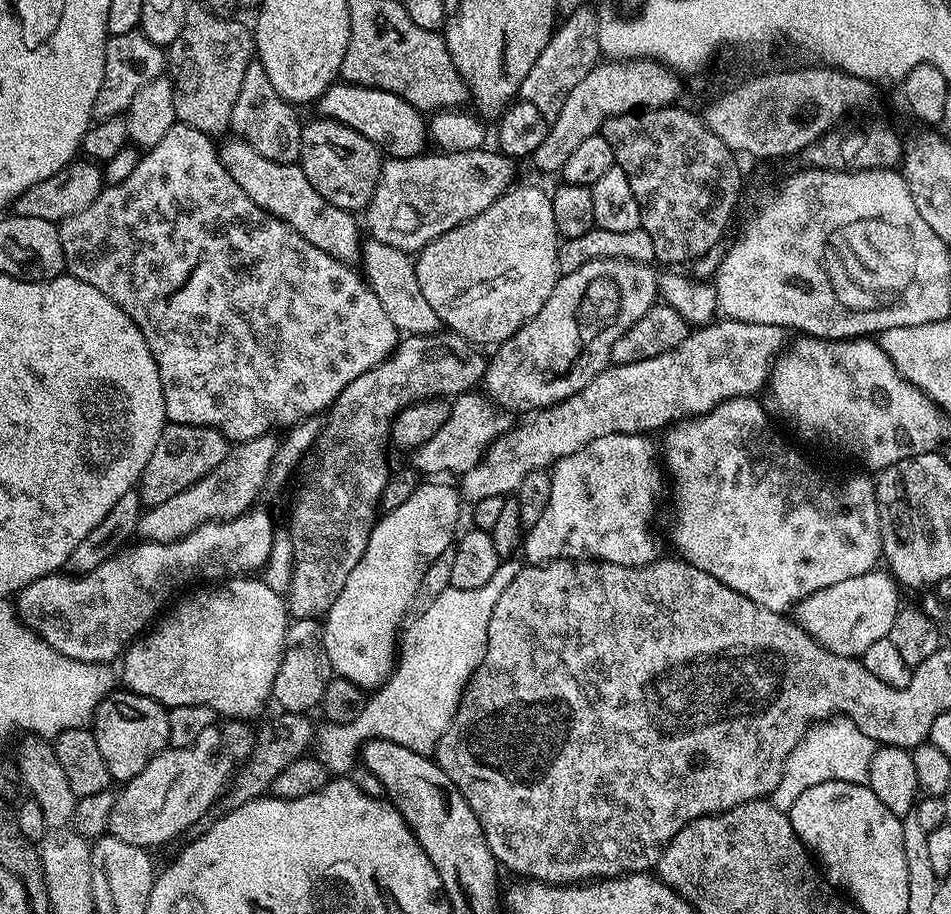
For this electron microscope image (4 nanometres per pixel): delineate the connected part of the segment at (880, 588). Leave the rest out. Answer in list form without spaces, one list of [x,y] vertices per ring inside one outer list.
[[[880,571],[846,578],[846,582],[834,582],[834,586],[826,586],[800,601],[794,609],[796,624],[836,656],[863,657],[873,642],[888,639],[890,626],[894,626],[894,618],[902,607],[901,585],[895,576]]]

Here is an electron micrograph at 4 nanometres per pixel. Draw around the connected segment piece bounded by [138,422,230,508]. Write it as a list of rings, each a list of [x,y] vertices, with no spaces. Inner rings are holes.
[[[165,423],[158,446],[154,446],[154,454],[150,454],[150,462],[146,462],[138,481],[141,505],[153,508],[158,506],[158,502],[166,502],[166,498],[174,498],[174,494],[182,494],[182,490],[194,486],[198,478],[210,474],[210,470],[226,457],[229,449],[230,442],[218,430]]]

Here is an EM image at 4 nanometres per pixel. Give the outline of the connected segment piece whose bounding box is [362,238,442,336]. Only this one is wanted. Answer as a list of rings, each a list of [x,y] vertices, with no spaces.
[[[368,238],[362,244],[363,264],[362,275],[367,286],[374,294],[374,298],[382,302],[382,310],[386,310],[390,322],[394,322],[397,333],[409,336],[432,336],[441,331],[442,325],[438,314],[434,314],[434,306],[426,302],[422,290],[414,283],[416,266],[409,253]]]

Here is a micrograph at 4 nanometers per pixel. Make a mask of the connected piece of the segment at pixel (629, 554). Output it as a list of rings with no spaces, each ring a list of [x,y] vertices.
[[[606,434],[606,438],[594,438],[582,450],[574,450],[574,454],[566,454],[564,458],[556,461],[550,469],[552,481],[550,482],[550,502],[546,502],[546,510],[542,510],[542,518],[534,522],[532,528],[523,533],[522,555],[528,564],[548,564],[552,560],[601,560],[618,566],[642,566],[657,559],[656,536],[652,533],[652,515],[660,504],[660,495],[666,492],[666,472],[662,467],[661,457],[658,455],[658,444],[652,441],[653,437],[648,434]]]

